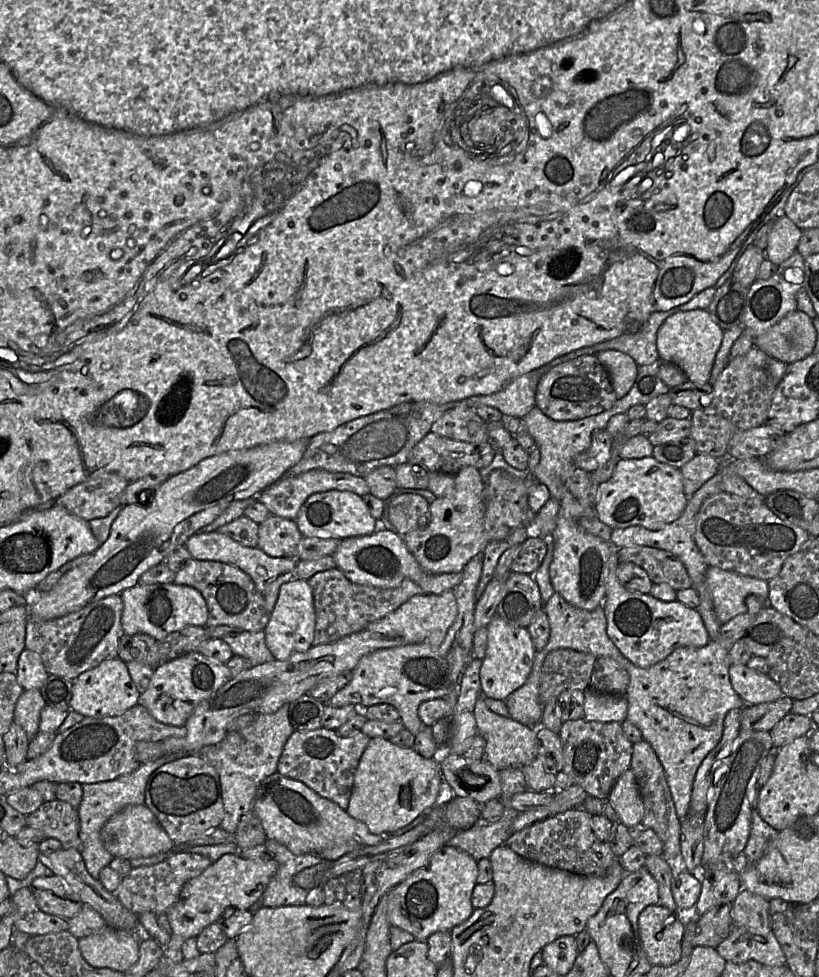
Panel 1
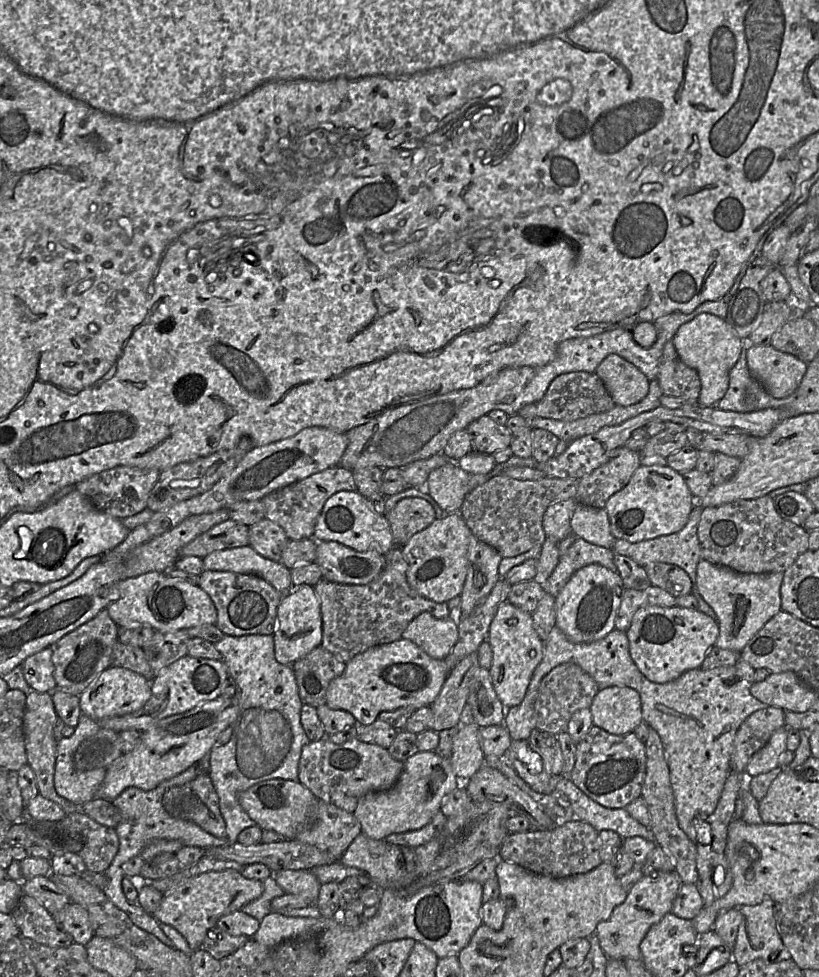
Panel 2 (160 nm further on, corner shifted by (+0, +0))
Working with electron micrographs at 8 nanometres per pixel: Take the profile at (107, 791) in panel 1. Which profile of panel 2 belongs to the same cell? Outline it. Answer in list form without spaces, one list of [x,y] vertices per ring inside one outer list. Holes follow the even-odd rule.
[[[167,781],[162,782],[158,787],[148,791],[137,787],[128,787],[111,801],[121,813],[123,820],[115,828],[119,838],[119,850],[111,865],[104,873],[108,881],[104,893],[117,908],[124,911],[130,917],[137,927],[153,934],[165,945],[174,947],[172,941],[161,930],[160,923],[153,915],[146,913],[139,904],[131,903],[126,898],[122,888],[122,880],[124,877],[122,865],[129,859],[140,855],[141,851],[149,843],[156,840],[176,840],[184,845],[197,846],[202,849],[221,847],[229,843],[227,838],[218,838],[204,831],[191,821],[172,817],[165,810],[162,802],[163,795],[169,788],[171,788],[171,786],[167,786]]]

